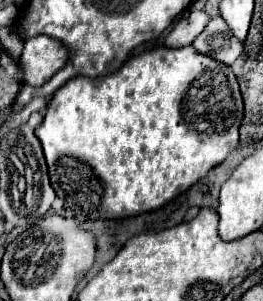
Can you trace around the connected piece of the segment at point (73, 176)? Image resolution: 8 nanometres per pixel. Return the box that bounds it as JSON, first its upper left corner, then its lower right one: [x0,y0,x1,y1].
[36,45,244,221]

